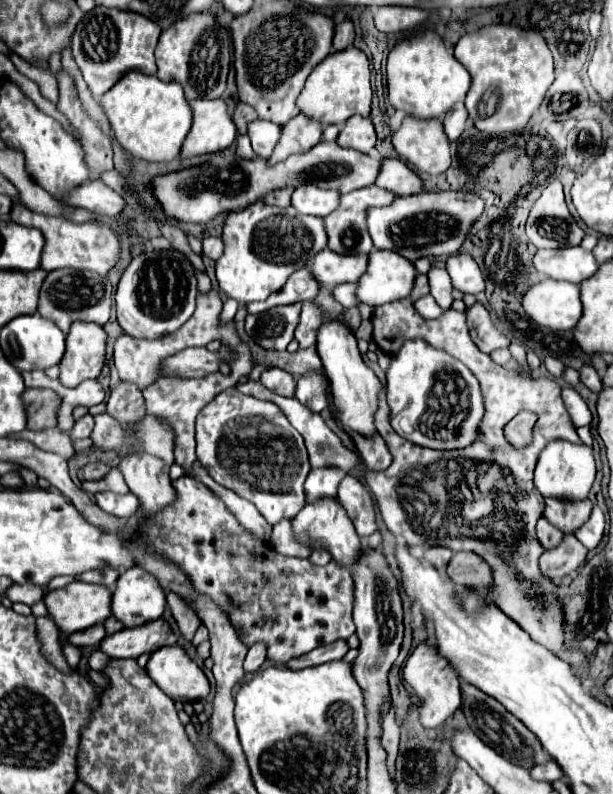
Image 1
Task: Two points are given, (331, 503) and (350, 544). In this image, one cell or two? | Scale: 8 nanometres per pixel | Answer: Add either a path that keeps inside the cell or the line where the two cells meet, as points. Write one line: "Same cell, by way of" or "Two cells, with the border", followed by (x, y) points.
Same cell, by way of (331, 516), (331, 526), (351, 537)

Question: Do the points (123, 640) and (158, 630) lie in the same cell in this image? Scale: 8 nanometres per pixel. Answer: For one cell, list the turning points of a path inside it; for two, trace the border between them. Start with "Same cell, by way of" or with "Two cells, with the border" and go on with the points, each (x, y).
Same cell, by way of (140, 635)

